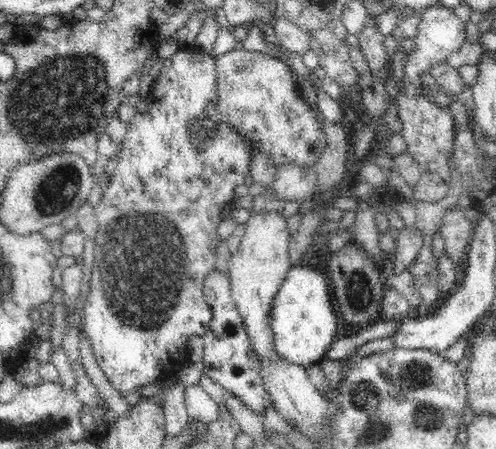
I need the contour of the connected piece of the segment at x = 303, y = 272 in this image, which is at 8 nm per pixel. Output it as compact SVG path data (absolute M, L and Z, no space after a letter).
M292 267L286 274L270 311L269 322L274 349L283 356L283 360L308 369L321 362L331 345L342 335L340 319L333 309L329 293L329 282L319 269L311 267Z

